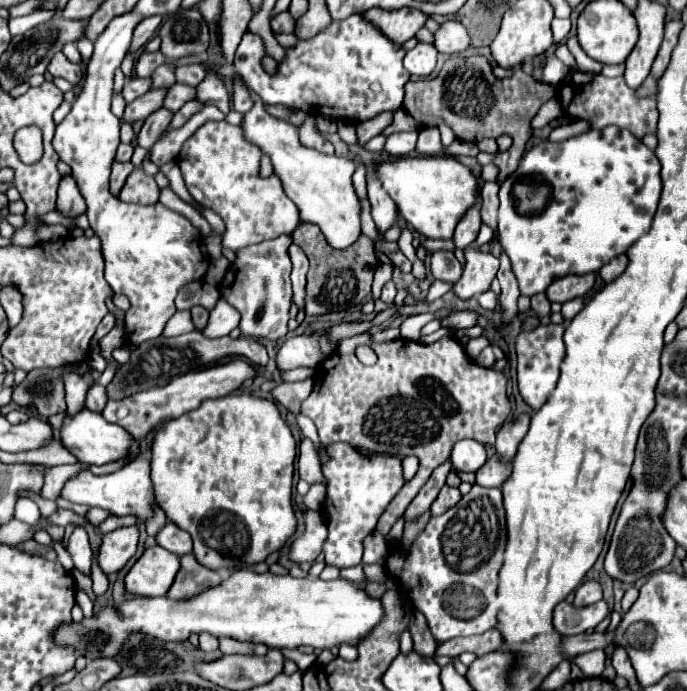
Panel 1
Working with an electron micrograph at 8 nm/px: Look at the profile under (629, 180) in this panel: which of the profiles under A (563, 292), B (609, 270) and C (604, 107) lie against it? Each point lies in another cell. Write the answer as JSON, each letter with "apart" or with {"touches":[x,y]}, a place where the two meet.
{"A":{"touches":[568,274]},"B":{"touches":[610,260]},"C":{"touches":[619,127]}}

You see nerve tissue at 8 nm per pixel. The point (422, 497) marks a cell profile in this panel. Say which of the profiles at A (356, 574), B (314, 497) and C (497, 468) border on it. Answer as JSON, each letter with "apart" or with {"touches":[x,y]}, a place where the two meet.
{"A":"apart","B":"apart","C":"apart"}

